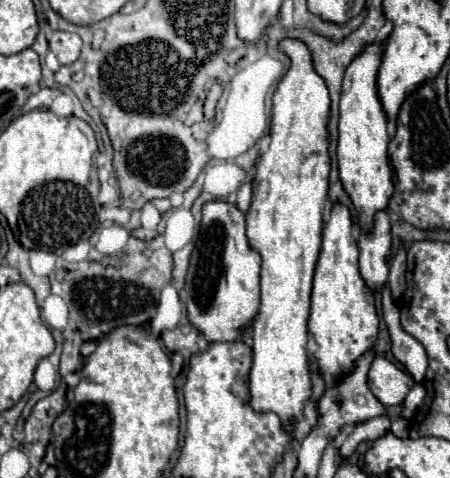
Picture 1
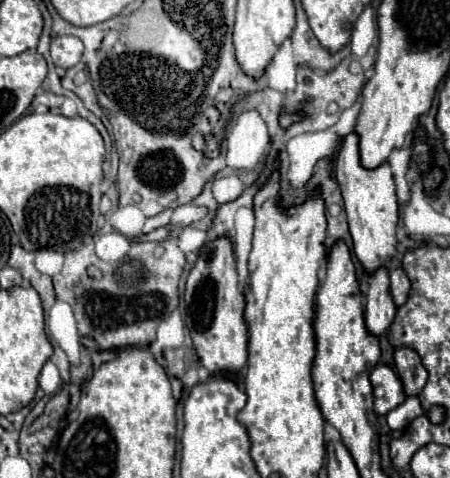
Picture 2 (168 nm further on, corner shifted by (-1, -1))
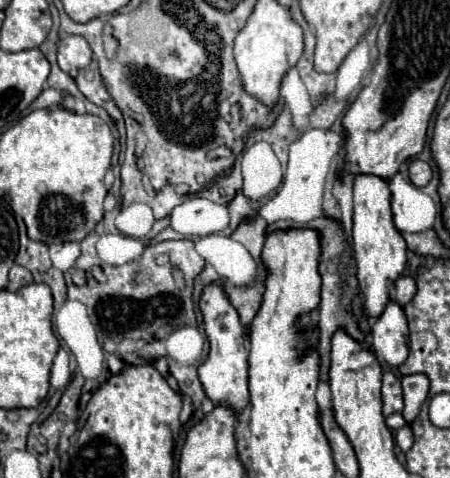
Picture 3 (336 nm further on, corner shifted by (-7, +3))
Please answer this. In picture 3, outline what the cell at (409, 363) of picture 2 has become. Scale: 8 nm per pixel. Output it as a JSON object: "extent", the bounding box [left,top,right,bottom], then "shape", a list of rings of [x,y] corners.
{"extent":[401,373,429,423],"shape":[[[413,373],[413,375],[403,377],[401,383],[403,383],[403,399],[405,399],[403,417],[407,423],[411,423],[417,417],[429,393],[429,377],[425,373]]]}

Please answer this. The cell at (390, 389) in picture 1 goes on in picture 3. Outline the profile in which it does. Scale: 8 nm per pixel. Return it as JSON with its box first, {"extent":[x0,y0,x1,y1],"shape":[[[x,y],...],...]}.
{"extent":[383,371,403,415],"shape":[[[387,371],[383,375],[383,415],[391,415],[403,409],[403,391],[401,381],[393,371]]]}

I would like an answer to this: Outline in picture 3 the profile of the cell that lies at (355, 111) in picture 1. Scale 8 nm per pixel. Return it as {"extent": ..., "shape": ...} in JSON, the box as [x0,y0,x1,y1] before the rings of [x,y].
{"extent":[353,175,407,317],"shape":[[[355,175],[353,181],[353,251],[357,261],[357,279],[365,299],[365,313],[379,317],[389,301],[395,279],[405,269],[407,245],[395,229],[391,217],[391,191],[389,181],[375,175]]]}

